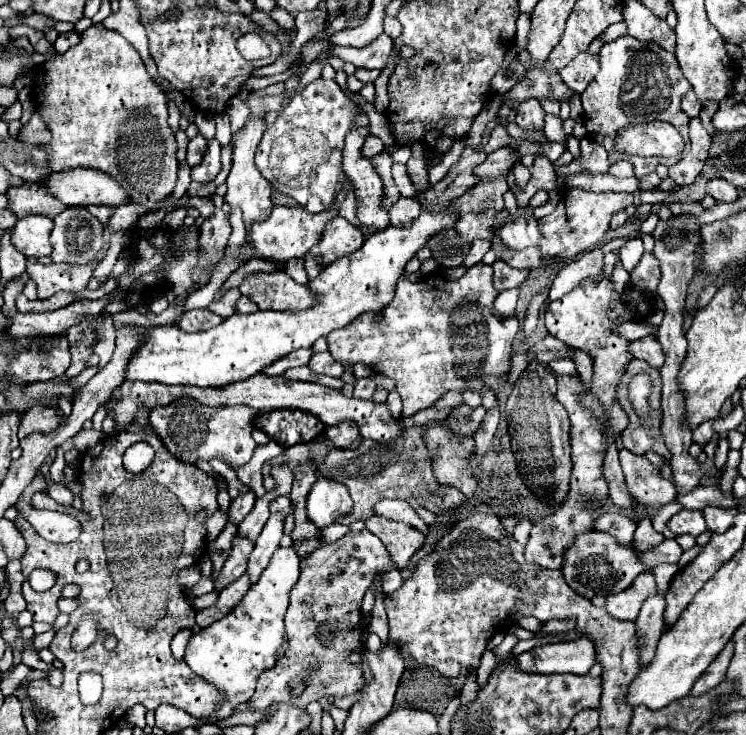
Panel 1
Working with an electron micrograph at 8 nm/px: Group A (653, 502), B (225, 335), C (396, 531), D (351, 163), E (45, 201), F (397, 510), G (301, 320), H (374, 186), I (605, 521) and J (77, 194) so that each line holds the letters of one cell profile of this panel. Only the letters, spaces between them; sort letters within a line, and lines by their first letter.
A
B G
C
D H
E
F
I
J

